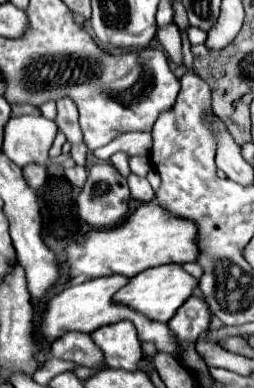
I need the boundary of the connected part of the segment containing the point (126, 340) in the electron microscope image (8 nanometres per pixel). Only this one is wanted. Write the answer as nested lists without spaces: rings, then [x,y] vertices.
[[[118,321],[90,333],[92,341],[104,353],[104,361],[112,369],[138,369],[138,361],[142,359],[140,341],[136,337],[134,325],[130,321]]]

